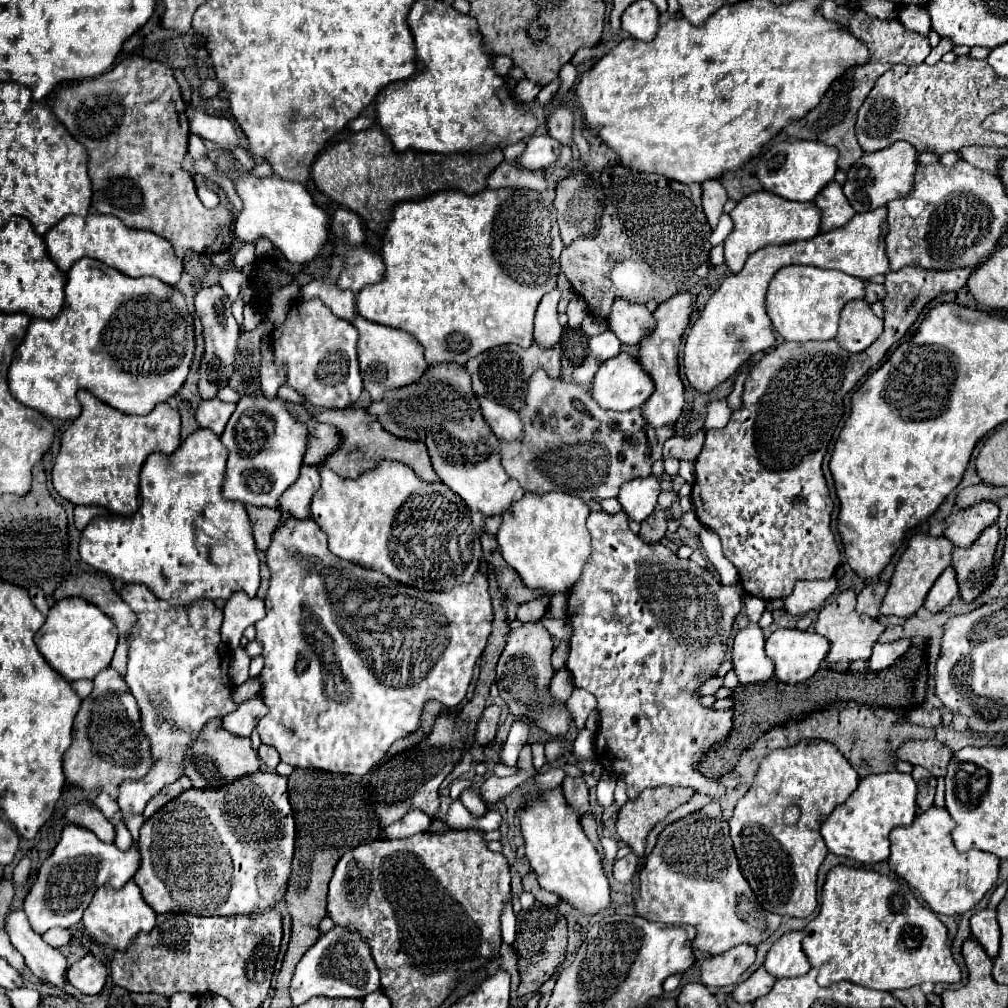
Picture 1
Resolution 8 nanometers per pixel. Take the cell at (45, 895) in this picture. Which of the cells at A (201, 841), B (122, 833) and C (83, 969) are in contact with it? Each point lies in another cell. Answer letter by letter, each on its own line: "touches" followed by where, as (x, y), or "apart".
A: touches (140, 859)
B: touches (121, 847)
C: apart

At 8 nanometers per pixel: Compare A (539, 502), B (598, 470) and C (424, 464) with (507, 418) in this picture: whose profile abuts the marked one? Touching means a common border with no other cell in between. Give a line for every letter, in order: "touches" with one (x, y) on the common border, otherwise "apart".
A: apart
B: touches (523, 430)
C: apart

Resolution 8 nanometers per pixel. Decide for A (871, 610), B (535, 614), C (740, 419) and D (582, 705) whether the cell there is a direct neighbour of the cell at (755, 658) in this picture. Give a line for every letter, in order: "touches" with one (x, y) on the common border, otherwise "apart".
A: apart
B: apart
C: touches (756, 596)
D: apart

